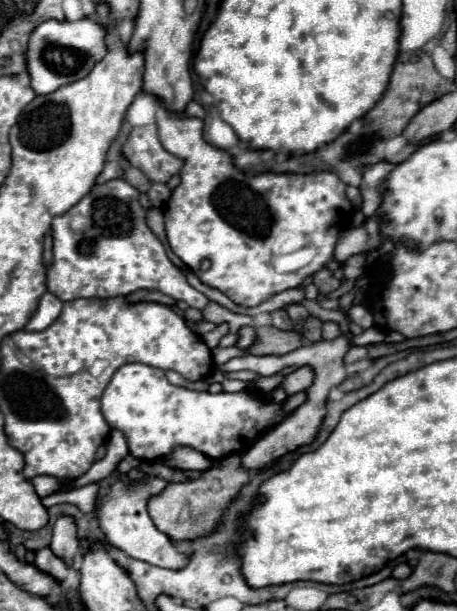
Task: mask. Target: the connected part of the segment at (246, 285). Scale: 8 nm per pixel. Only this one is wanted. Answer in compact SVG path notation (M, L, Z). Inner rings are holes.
M155 99L155 105L161 145L169 153L185 157L179 173L181 183L165 205L167 239L175 255L203 283L223 291L239 305L255 307L279 291L299 287L305 277L323 267L343 267L343 263L335 261L333 251L341 221L347 219L351 205L345 195L347 185L335 173L243 175L235 169L227 151L203 141L201 119L173 113L159 99ZM307 237L315 245L313 261L295 273L277 273L271 257L303 247ZM203 259L211 259L207 271L201 271Z

